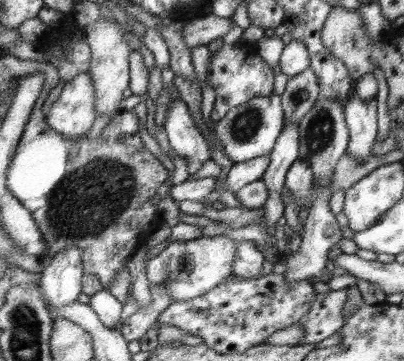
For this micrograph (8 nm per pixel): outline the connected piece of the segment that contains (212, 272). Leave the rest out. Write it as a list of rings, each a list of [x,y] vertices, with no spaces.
[[[201,237],[192,241],[171,241],[160,254],[146,264],[146,275],[151,285],[167,287],[171,303],[194,299],[224,282],[233,275],[237,242],[230,237]]]

